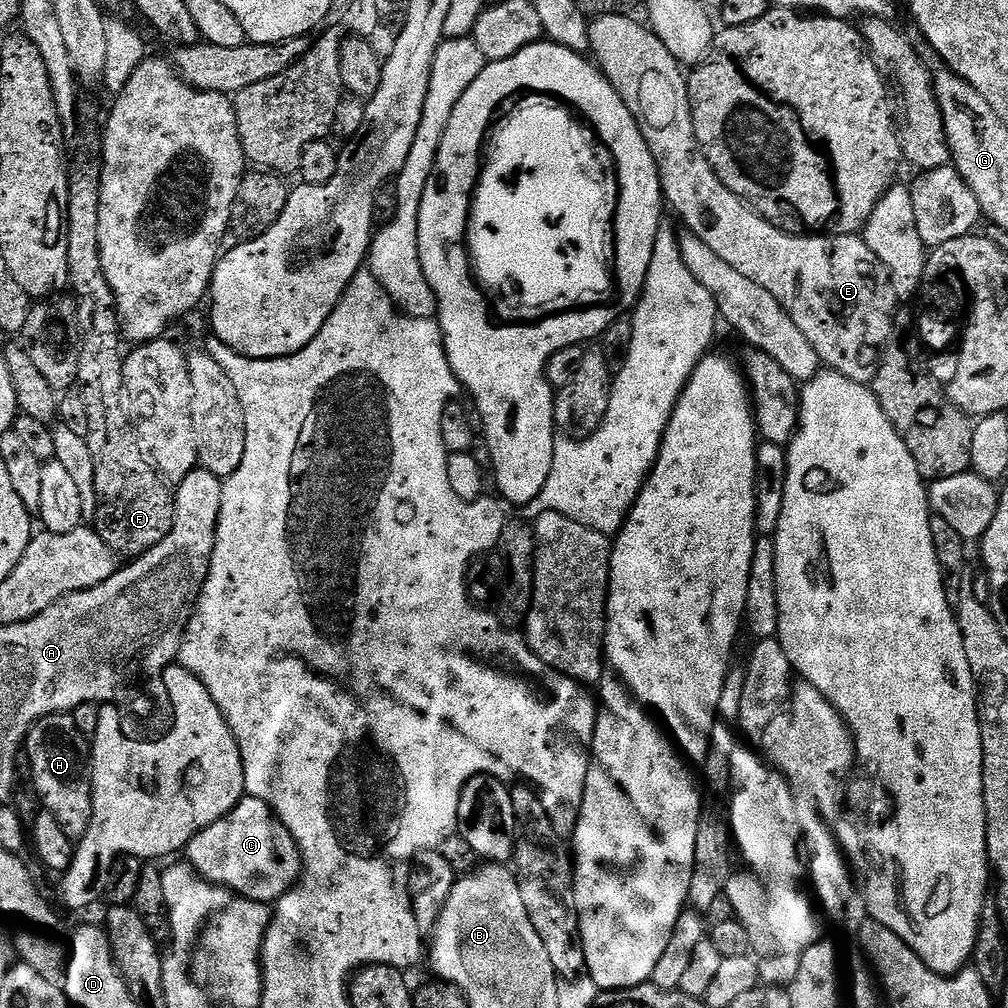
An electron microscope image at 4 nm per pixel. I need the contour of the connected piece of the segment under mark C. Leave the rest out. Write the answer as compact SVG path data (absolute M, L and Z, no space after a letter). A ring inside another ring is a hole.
M245 795L232 812L206 826L188 843L186 860L200 879L269 906L275 905L302 879L300 851L294 838L284 823L273 816L266 802L250 795Z

